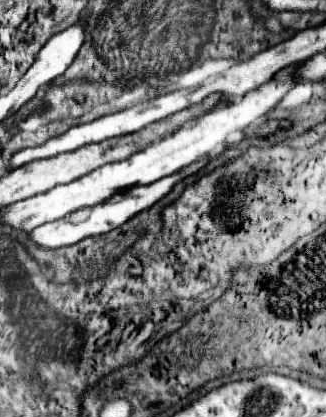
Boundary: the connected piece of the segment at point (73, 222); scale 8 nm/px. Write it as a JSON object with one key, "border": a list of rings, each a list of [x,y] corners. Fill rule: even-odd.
{"border":[[[210,154],[210,156],[206,156],[204,160],[198,160],[198,162],[186,166],[186,168],[182,168],[182,170],[178,170],[178,172],[174,172],[174,174],[170,174],[170,176],[158,180],[158,182],[152,182],[152,184],[148,184],[148,186],[128,188],[128,190],[124,190],[122,194],[114,194],[114,198],[108,198],[106,202],[102,202],[102,204],[98,204],[98,206],[92,206],[92,208],[88,208],[88,210],[78,210],[78,212],[74,212],[74,214],[70,214],[70,216],[66,216],[66,218],[62,218],[62,220],[56,220],[56,222],[48,222],[48,224],[44,224],[44,226],[32,230],[28,236],[34,240],[36,246],[42,246],[42,248],[60,248],[60,246],[76,244],[76,242],[80,242],[80,240],[84,240],[84,238],[88,238],[88,236],[108,234],[108,232],[120,228],[120,226],[122,226],[124,222],[128,222],[130,218],[134,218],[136,214],[140,214],[140,212],[152,208],[152,206],[154,206],[158,200],[162,200],[178,182],[182,182],[182,180],[188,178],[188,176],[198,174],[198,172],[200,172],[210,160],[214,160],[214,158],[218,158],[218,154]]]}

